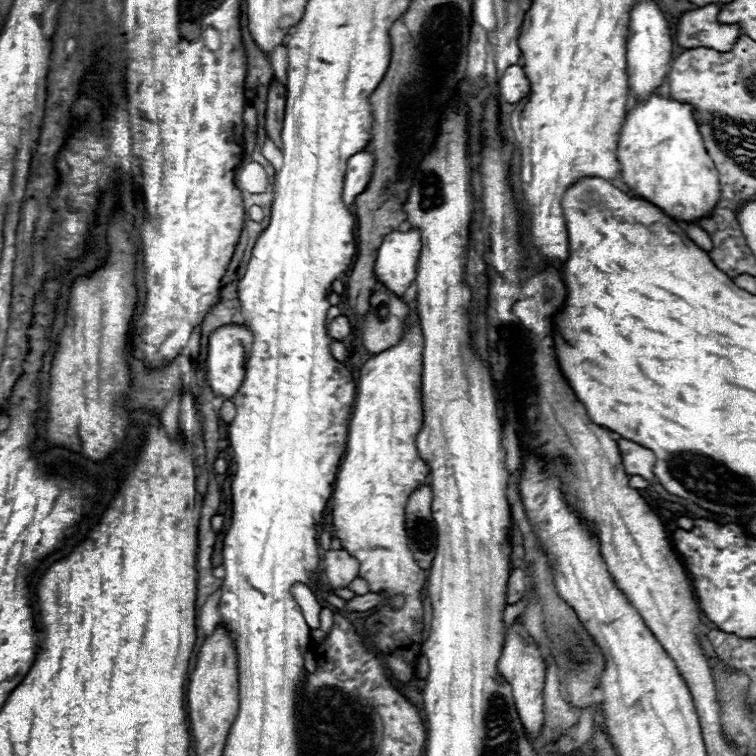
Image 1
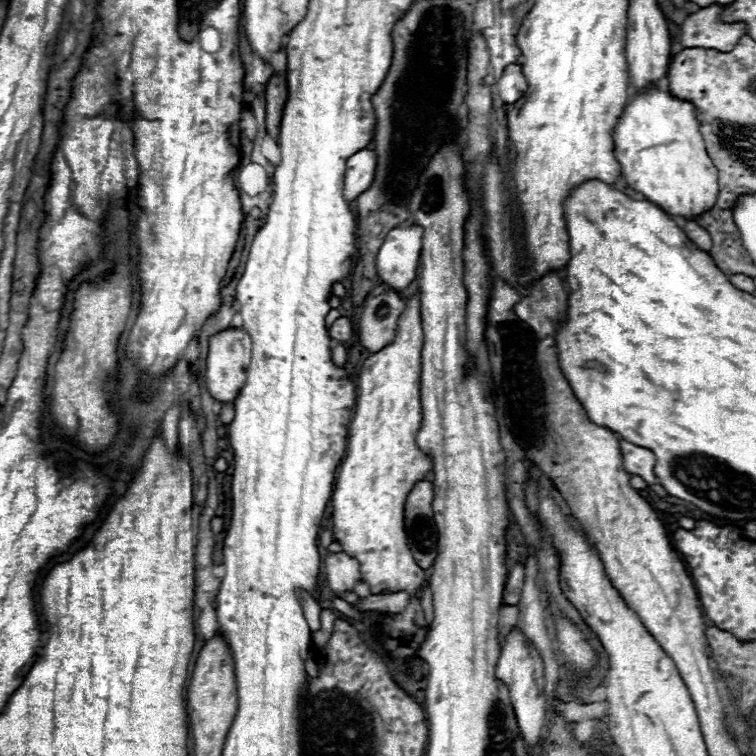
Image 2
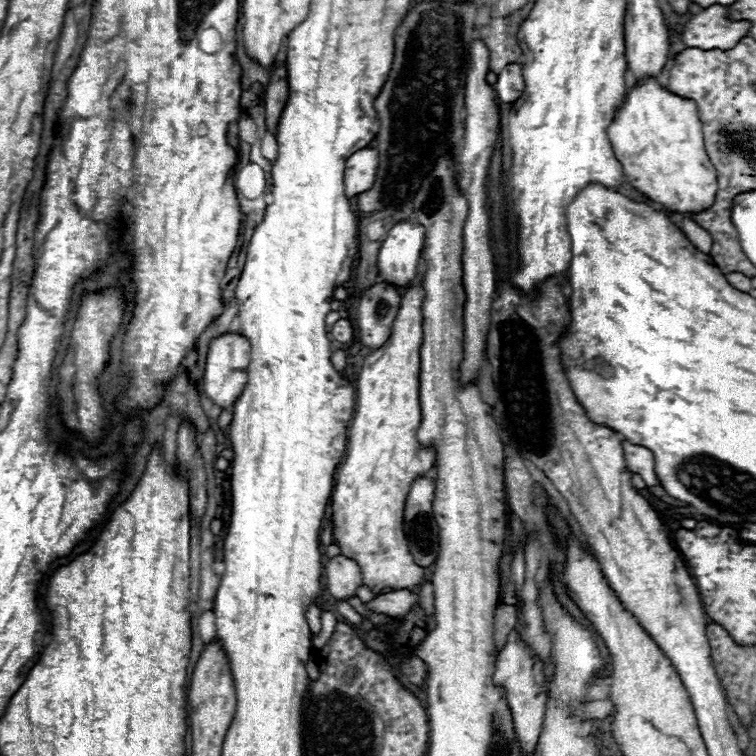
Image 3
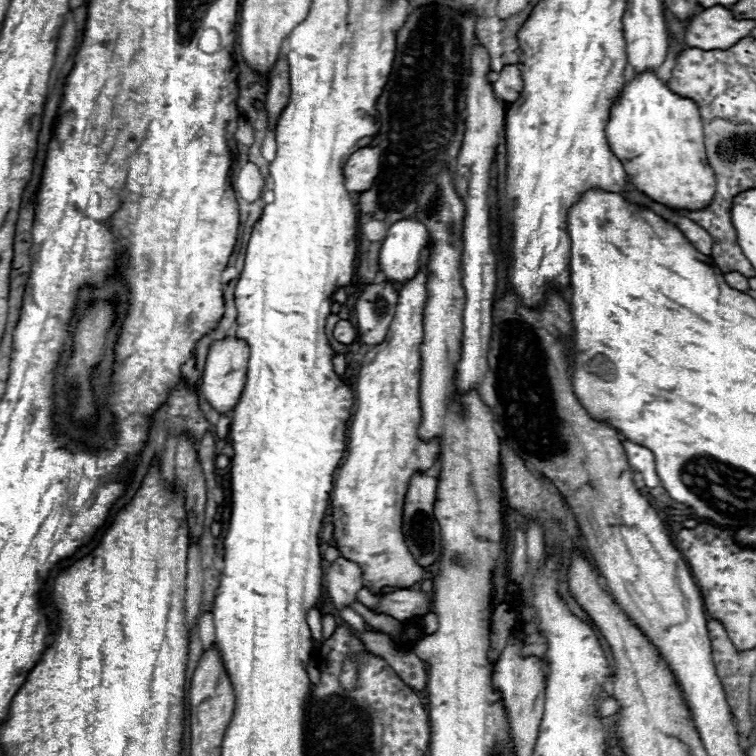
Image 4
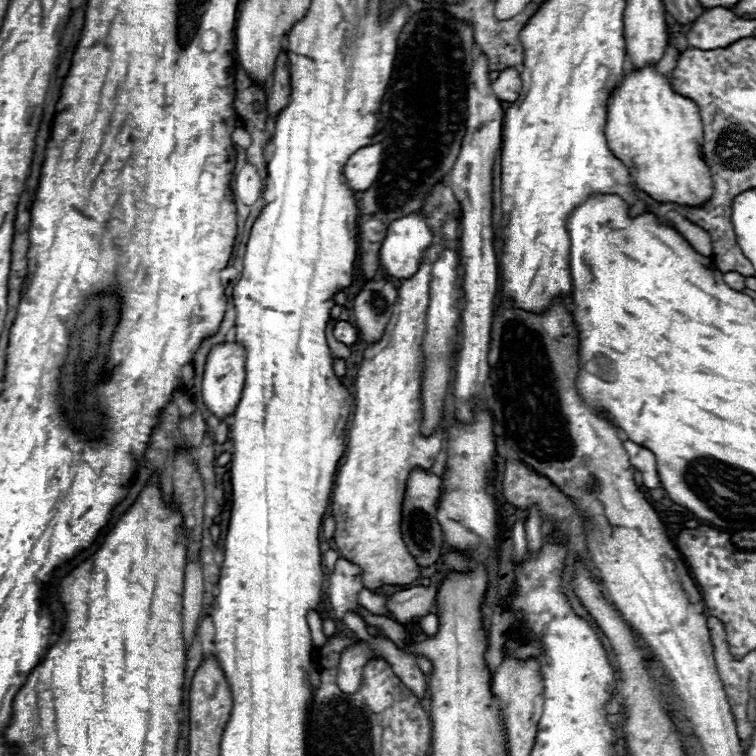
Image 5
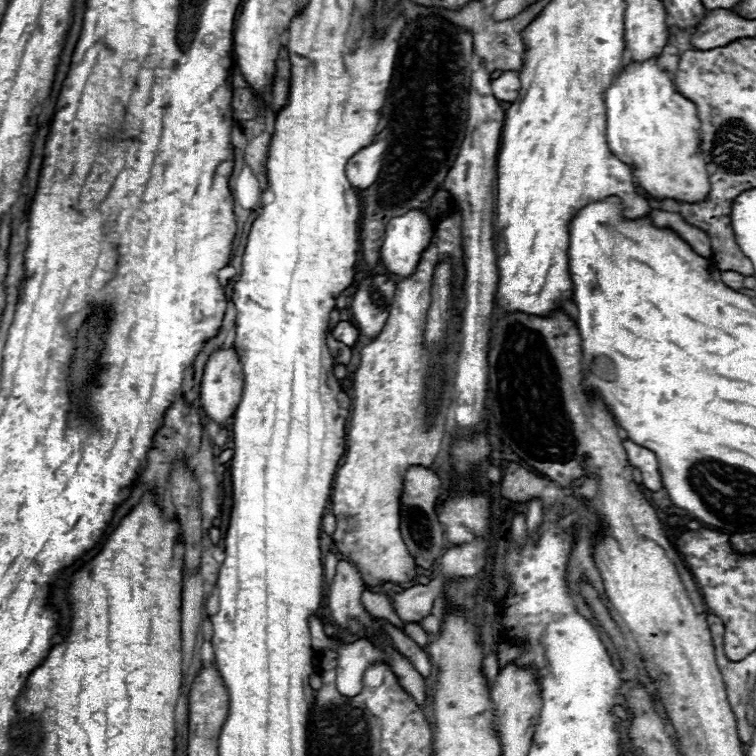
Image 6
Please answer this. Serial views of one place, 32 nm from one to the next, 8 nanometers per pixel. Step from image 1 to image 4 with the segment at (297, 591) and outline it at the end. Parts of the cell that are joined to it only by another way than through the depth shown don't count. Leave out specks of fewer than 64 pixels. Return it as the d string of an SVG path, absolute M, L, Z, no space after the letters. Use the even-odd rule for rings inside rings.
M312 608L306 616L308 616L306 622L308 622L310 630L312 630L312 638L314 638L316 642L320 642L320 640L322 640L322 616L320 616L320 612L318 612L316 608Z

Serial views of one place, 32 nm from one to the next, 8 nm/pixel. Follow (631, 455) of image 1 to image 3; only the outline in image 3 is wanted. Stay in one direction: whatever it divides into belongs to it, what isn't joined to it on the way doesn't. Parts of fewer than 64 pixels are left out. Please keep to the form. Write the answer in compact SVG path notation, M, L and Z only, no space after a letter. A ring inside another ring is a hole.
M622 442L624 448L624 456L626 456L626 464L632 472L640 474L646 482L646 486L658 486L660 480L654 472L654 454L648 448L638 448L638 444L630 444L630 442Z

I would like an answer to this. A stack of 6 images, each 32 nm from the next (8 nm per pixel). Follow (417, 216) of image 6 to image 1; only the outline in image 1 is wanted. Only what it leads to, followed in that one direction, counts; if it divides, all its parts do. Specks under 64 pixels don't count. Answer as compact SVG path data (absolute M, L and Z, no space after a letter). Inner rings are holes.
M394 230L378 248L376 276L396 296L402 296L414 282L420 248L420 230Z

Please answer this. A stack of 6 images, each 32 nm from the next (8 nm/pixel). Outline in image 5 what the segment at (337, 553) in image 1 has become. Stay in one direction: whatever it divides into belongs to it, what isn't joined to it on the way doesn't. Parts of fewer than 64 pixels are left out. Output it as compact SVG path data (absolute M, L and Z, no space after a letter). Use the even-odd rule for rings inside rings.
M340 558L336 562L334 574L328 578L328 600L334 612L334 620L344 622L346 612L358 614L358 608L360 608L358 594L362 588L364 586L360 578L360 568Z

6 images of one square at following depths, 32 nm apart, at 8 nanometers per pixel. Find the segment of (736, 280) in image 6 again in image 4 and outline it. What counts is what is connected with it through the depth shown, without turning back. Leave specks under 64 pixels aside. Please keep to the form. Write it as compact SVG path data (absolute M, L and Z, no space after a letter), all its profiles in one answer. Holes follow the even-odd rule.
M728 272L728 274L724 274L724 280L728 282L728 286L732 286L732 288L736 288L736 290L740 290L740 292L748 290L748 278L742 276L742 274L738 274L738 272Z

